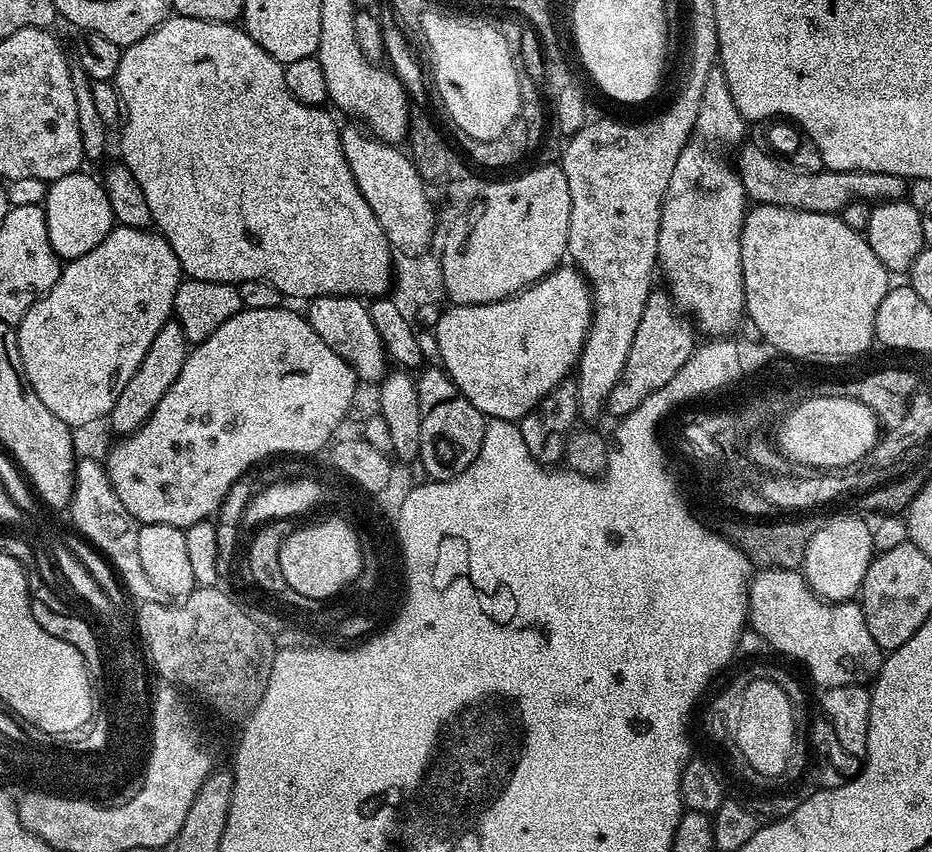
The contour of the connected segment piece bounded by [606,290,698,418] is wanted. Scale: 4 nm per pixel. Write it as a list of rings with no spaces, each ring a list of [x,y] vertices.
[[[654,290],[648,295],[646,310],[642,310],[642,319],[638,321],[638,330],[634,334],[634,342],[630,342],[630,354],[626,358],[626,366],[620,375],[620,381],[610,390],[610,398],[606,409],[607,415],[623,418],[638,410],[650,394],[662,390],[686,362],[697,347],[697,333],[693,325],[678,311],[672,303],[667,291]]]

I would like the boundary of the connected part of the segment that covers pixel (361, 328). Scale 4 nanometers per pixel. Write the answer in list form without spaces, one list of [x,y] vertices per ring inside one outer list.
[[[313,296],[307,305],[306,319],[308,325],[346,361],[361,381],[384,379],[390,368],[388,353],[382,346],[382,338],[378,338],[378,330],[374,330],[374,322],[370,322],[368,304],[355,296]]]

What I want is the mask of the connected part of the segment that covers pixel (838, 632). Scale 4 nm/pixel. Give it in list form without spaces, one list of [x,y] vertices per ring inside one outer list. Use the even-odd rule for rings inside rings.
[[[765,568],[751,577],[747,623],[751,631],[766,638],[773,653],[793,656],[798,663],[805,664],[821,689],[867,685],[875,681],[884,664],[885,653],[874,642],[870,630],[866,630],[859,603],[823,600],[808,585],[803,571],[795,568]]]

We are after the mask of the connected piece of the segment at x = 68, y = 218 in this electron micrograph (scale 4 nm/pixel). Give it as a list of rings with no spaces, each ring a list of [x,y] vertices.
[[[84,170],[71,172],[62,178],[51,181],[42,205],[46,214],[46,230],[50,234],[50,246],[64,262],[82,258],[82,254],[90,254],[90,250],[94,250],[94,246],[98,246],[98,242],[102,242],[102,238],[106,238],[106,234],[111,232],[114,227],[112,207],[104,193],[103,183],[97,177],[95,180],[94,177],[87,176],[86,172]]]

